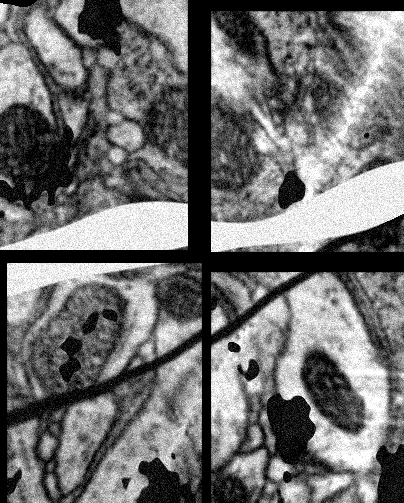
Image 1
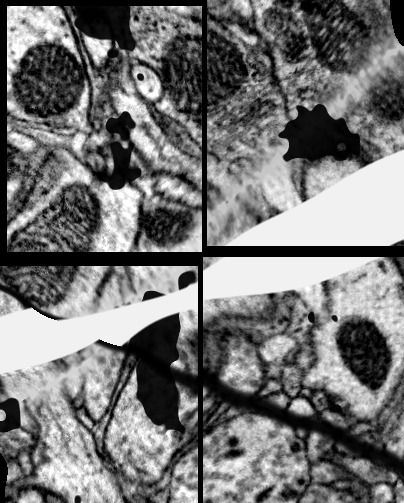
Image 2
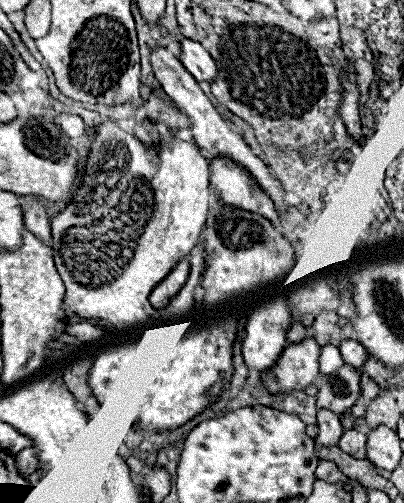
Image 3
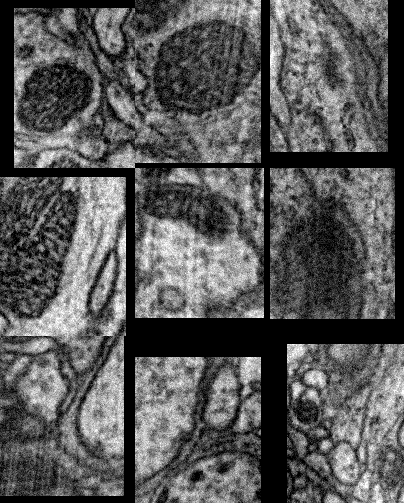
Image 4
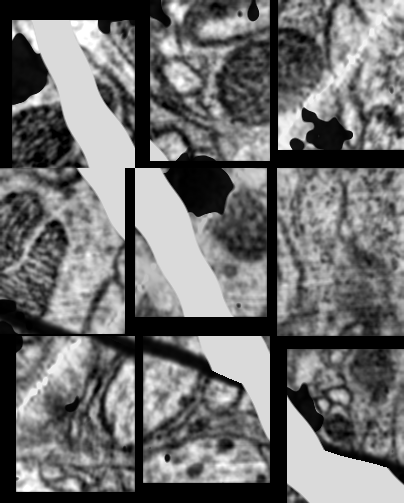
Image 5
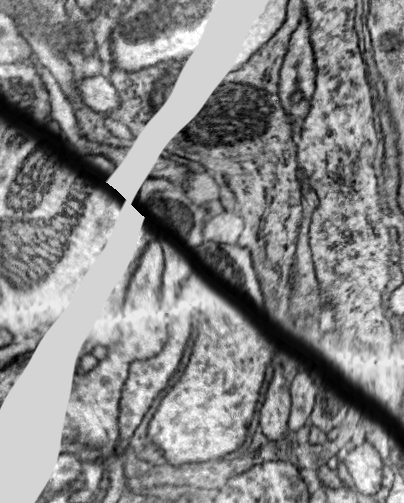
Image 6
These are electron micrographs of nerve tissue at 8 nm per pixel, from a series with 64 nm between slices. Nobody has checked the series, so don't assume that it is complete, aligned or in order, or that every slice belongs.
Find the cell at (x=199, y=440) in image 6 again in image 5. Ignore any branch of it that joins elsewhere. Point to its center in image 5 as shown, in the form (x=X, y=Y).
(x=238, y=253)

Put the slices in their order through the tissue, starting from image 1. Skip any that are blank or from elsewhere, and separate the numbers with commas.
1, 2, 3, 4, 5, 6

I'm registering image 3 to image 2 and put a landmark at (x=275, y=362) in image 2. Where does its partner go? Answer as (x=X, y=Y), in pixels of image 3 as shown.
(x=308, y=300)

